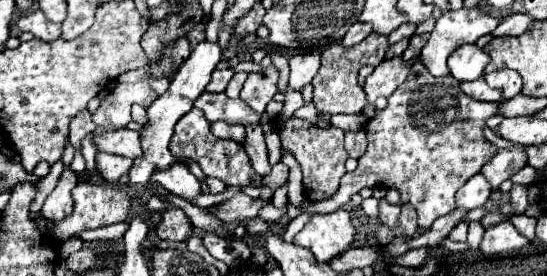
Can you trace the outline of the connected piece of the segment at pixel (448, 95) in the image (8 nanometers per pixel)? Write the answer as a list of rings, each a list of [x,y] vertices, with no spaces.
[[[422,61],[410,67],[408,79],[388,97],[388,105],[366,123],[368,151],[358,159],[358,167],[346,173],[340,181],[338,191],[324,201],[308,203],[304,211],[296,211],[288,205],[278,227],[286,227],[300,213],[322,213],[328,215],[340,209],[354,193],[362,187],[396,187],[402,203],[412,203],[418,211],[418,225],[430,227],[434,219],[448,215],[456,209],[456,191],[492,159],[498,151],[482,135],[486,121],[498,115],[500,103],[484,103],[470,99],[458,87],[460,83],[452,77],[432,77]]]

